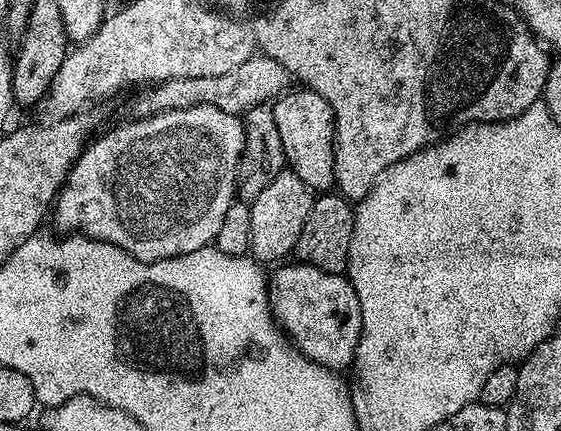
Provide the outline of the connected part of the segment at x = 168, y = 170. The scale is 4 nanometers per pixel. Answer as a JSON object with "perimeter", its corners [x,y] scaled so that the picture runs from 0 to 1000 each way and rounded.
{"perimeter":[[[337,246],[330,255],[301,255],[278,269],[241,274],[232,283],[235,288],[219,288],[214,297],[187,309],[185,316],[171,313],[148,346],[148,355],[134,369],[134,378],[127,383],[127,399],[119,406],[119,420],[107,436],[94,476],[94,510],[98,501],[100,524],[112,529],[105,534],[119,543],[146,543],[168,557],[194,561],[201,571],[219,575],[246,603],[292,603],[381,568],[387,534],[394,534],[394,513],[399,510],[401,494],[422,464],[419,399],[426,392],[426,369],[437,339],[431,276],[415,265],[401,265],[401,255],[387,255],[387,246]]]}

